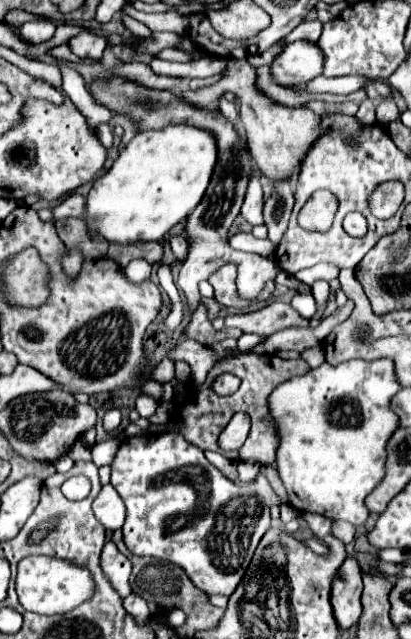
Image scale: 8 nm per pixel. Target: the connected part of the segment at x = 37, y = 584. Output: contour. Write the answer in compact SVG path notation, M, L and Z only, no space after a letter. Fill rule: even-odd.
M44 555L23 558L17 566L16 593L26 611L40 615L62 615L82 605L94 595L94 581L88 569L78 569L66 561Z

